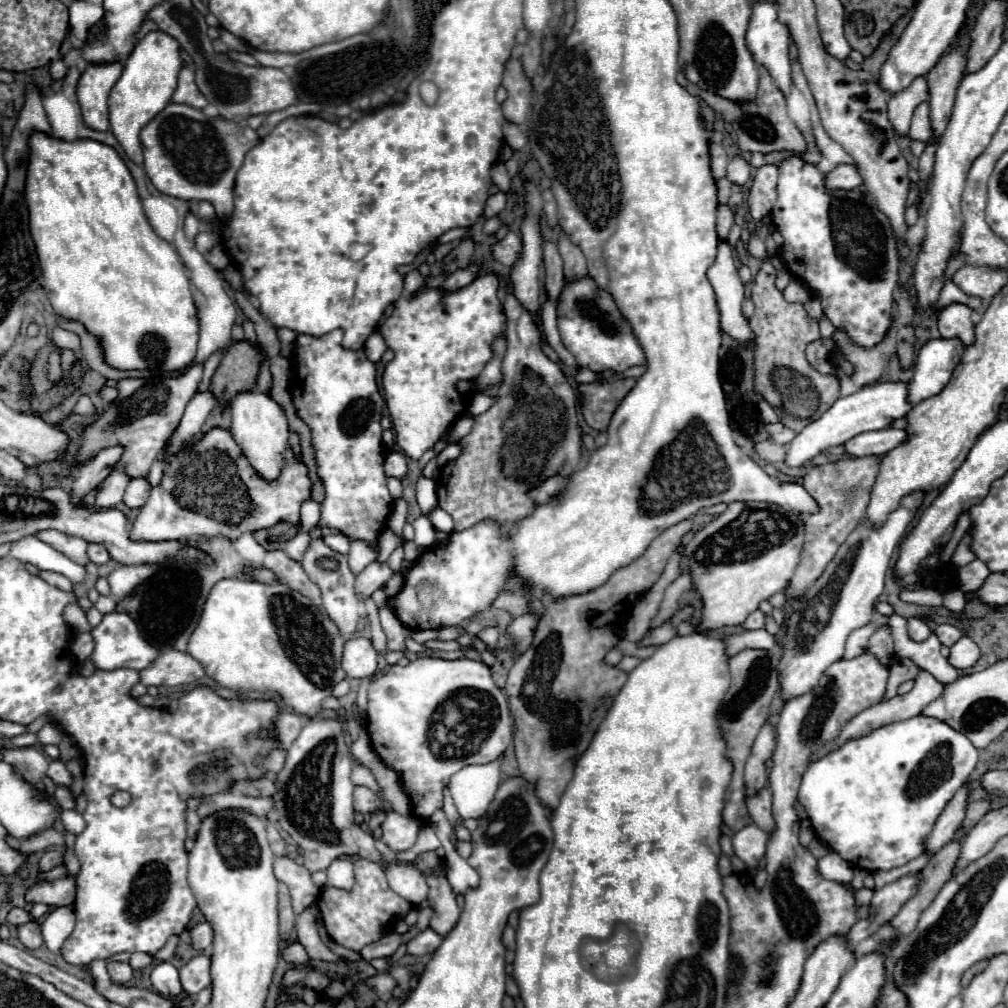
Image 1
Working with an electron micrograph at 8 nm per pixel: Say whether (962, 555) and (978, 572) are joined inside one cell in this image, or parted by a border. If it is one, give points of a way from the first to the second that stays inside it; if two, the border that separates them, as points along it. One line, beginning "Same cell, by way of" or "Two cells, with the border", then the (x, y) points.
Two cells, with the border (957, 568), (966, 566), (966, 564), (970, 564), (970, 562), (973, 562), (977, 559)

